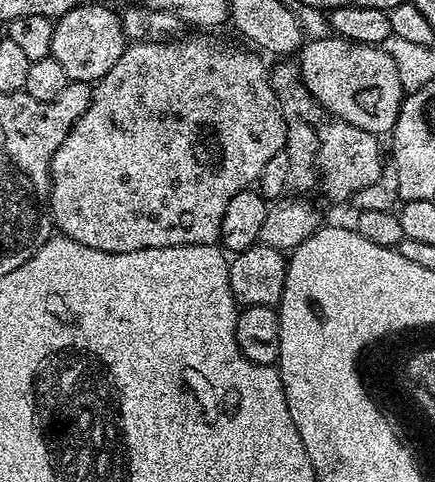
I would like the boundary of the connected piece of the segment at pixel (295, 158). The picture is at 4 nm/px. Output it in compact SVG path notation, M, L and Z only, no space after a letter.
M281 58L272 65L269 81L279 102L285 123L285 152L291 158L289 188L297 194L318 192L325 200L348 201L363 186L371 186L381 176L381 144L376 135L343 122L331 114L307 90L296 59Z

